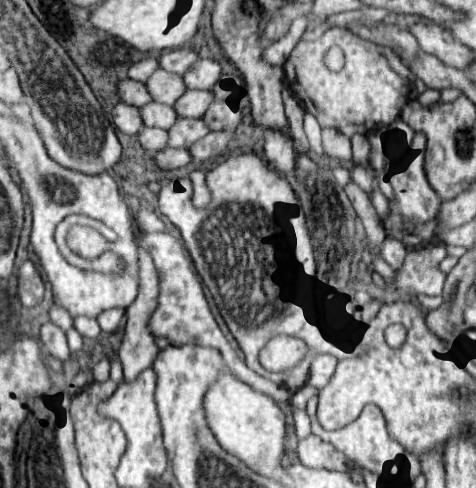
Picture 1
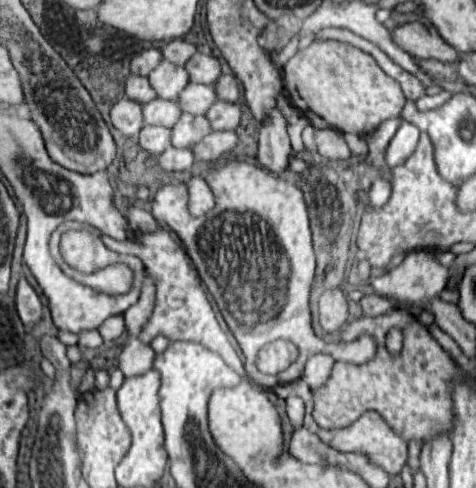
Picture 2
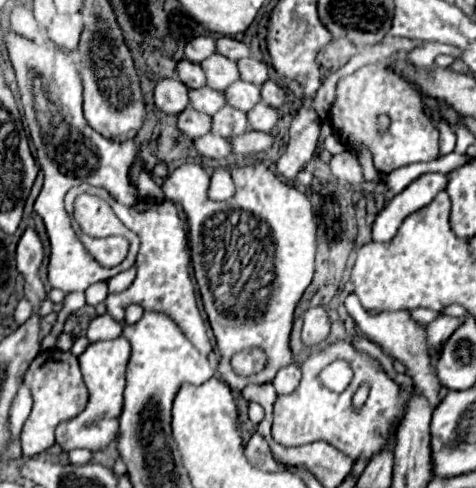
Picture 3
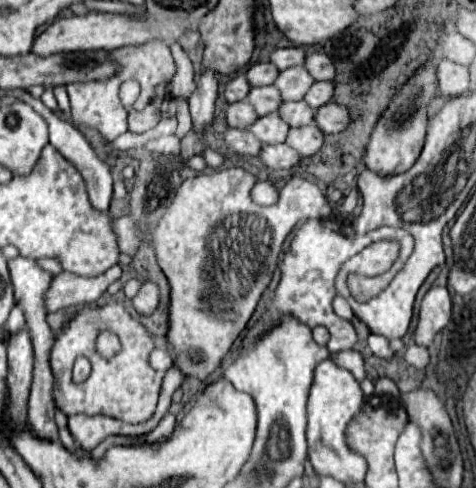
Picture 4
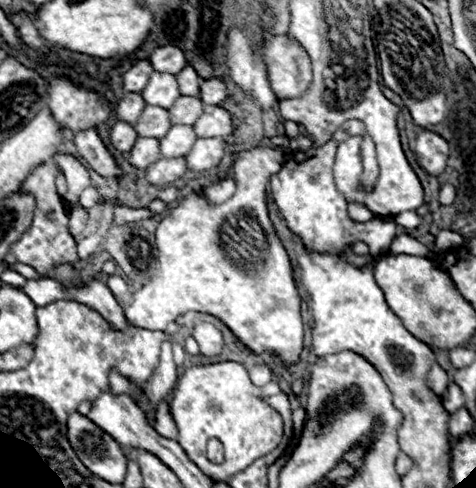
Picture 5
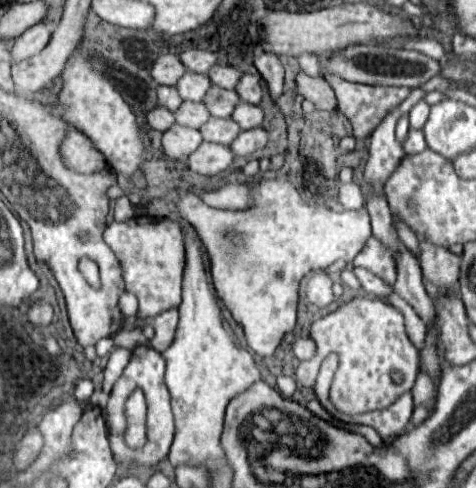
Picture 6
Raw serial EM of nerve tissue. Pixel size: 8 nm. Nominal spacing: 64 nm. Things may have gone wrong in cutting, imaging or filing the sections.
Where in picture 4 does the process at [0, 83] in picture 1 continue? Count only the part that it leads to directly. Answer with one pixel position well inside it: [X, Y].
[453, 80]

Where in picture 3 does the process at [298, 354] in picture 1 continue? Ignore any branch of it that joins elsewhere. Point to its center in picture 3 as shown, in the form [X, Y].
[246, 364]

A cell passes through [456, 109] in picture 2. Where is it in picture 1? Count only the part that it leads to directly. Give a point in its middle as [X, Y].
[455, 145]

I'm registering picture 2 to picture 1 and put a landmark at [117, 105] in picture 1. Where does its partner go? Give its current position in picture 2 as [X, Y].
[114, 102]

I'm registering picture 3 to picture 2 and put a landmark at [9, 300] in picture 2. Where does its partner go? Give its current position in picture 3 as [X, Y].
[12, 239]

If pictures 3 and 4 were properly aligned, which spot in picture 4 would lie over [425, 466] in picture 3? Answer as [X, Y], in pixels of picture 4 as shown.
[0, 411]

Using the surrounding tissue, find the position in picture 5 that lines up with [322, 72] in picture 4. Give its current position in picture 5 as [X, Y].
[177, 57]

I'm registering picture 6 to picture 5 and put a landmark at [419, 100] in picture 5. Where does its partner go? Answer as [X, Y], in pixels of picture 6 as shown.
[13, 268]

